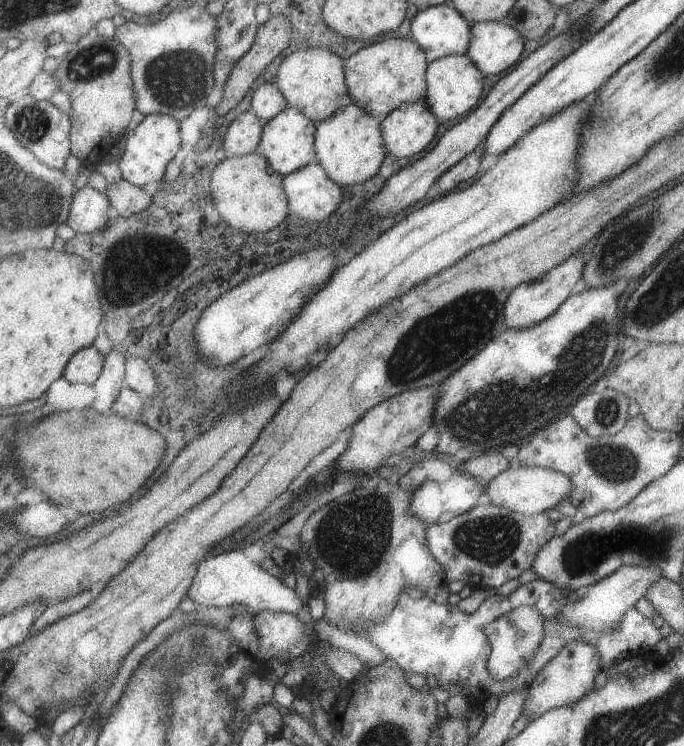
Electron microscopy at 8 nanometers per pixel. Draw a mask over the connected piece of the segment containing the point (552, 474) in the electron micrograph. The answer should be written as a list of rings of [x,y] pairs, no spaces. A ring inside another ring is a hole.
[[[515,464],[493,477],[485,487],[486,502],[510,508],[512,511],[531,516],[553,508],[561,499],[568,498],[572,484],[567,475],[543,467]]]

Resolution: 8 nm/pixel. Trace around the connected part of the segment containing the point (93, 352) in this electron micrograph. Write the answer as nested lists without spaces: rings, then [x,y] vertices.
[[[93,345],[82,348],[67,363],[64,377],[72,383],[95,385],[104,369],[105,357]]]

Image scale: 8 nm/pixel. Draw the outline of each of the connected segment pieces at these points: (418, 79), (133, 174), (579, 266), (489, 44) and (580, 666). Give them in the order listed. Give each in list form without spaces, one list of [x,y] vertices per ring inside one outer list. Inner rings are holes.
[[[410,36],[372,43],[345,60],[346,81],[353,100],[378,119],[407,103],[425,101],[428,91],[427,53]]]
[[[152,114],[128,132],[120,167],[125,179],[133,184],[145,186],[145,184],[159,183],[165,176],[165,170],[169,166],[169,160],[177,156],[181,150],[181,121],[171,115]]]
[[[572,254],[566,261],[555,265],[549,272],[543,274],[535,282],[523,283],[511,293],[505,305],[505,318],[509,329],[530,329],[538,325],[559,308],[559,305],[571,294],[577,280],[582,278],[584,267],[581,254]]]
[[[503,21],[472,23],[472,41],[467,54],[485,76],[501,74],[519,64],[525,52],[525,38]]]
[[[573,641],[563,645],[558,653],[541,667],[534,680],[531,681],[527,700],[523,705],[523,714],[531,722],[535,718],[541,717],[549,709],[573,705],[585,697],[587,693],[592,692],[593,682],[595,682],[593,678],[600,671],[600,656],[591,644]]]

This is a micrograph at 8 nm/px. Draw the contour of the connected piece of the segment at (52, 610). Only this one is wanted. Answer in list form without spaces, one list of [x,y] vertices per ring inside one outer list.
[[[85,591],[77,596],[69,597],[68,599],[59,600],[54,604],[49,604],[39,618],[37,618],[32,627],[33,634],[42,631],[46,626],[53,625],[62,618],[70,617],[72,614],[78,613],[80,610],[89,606],[95,600],[91,596],[91,592]]]

